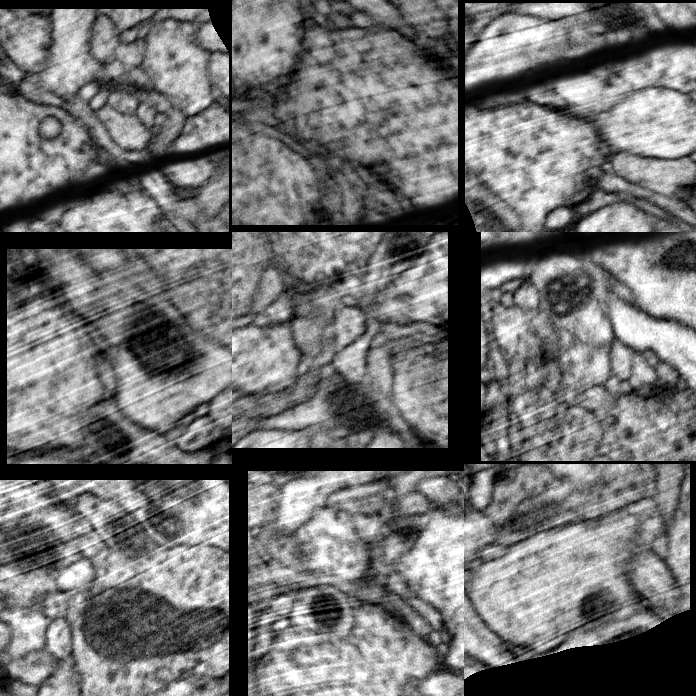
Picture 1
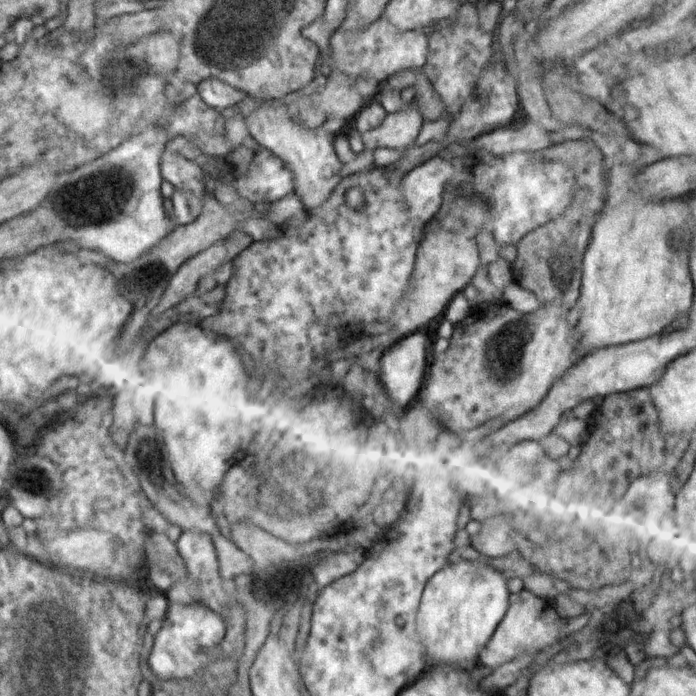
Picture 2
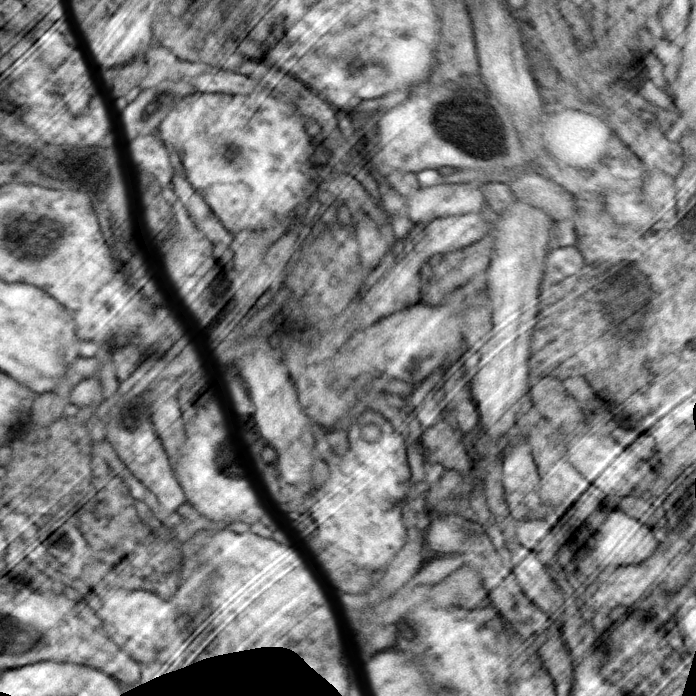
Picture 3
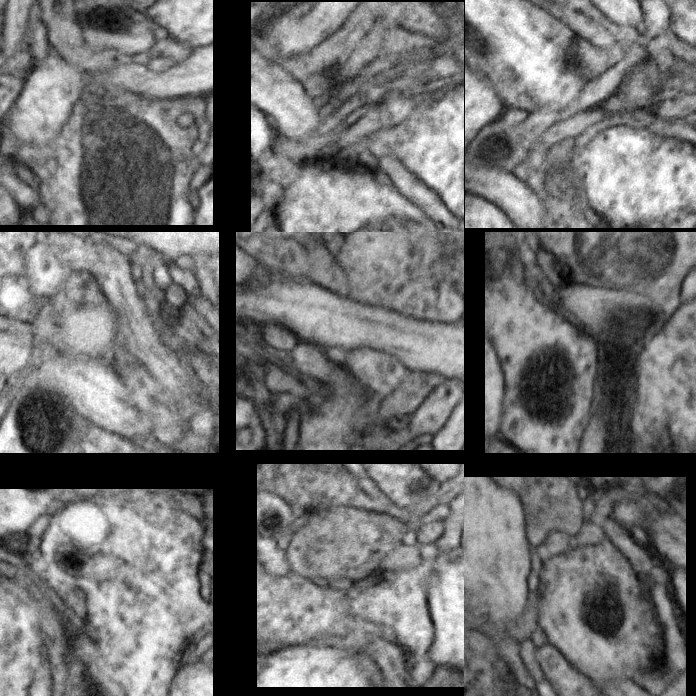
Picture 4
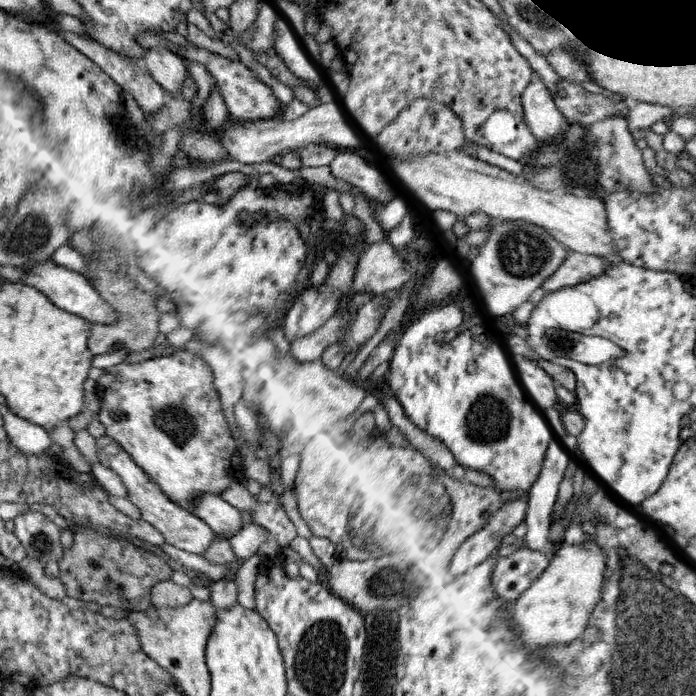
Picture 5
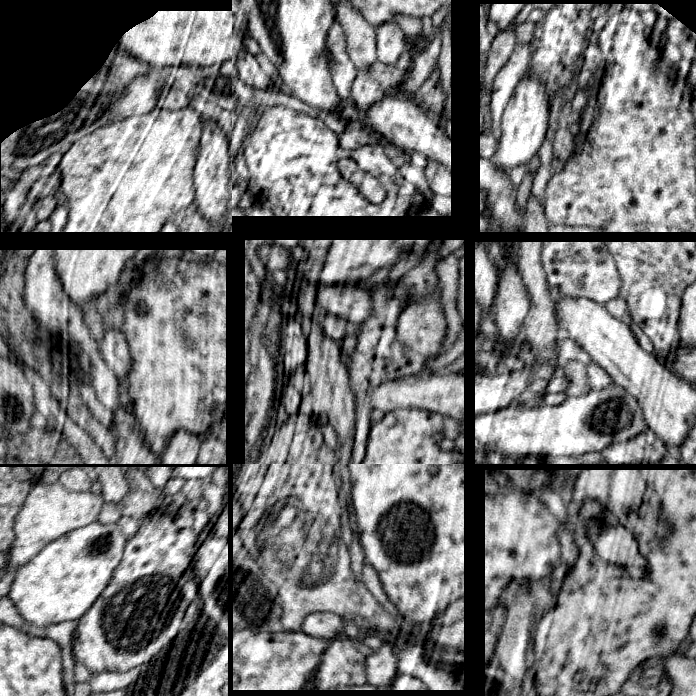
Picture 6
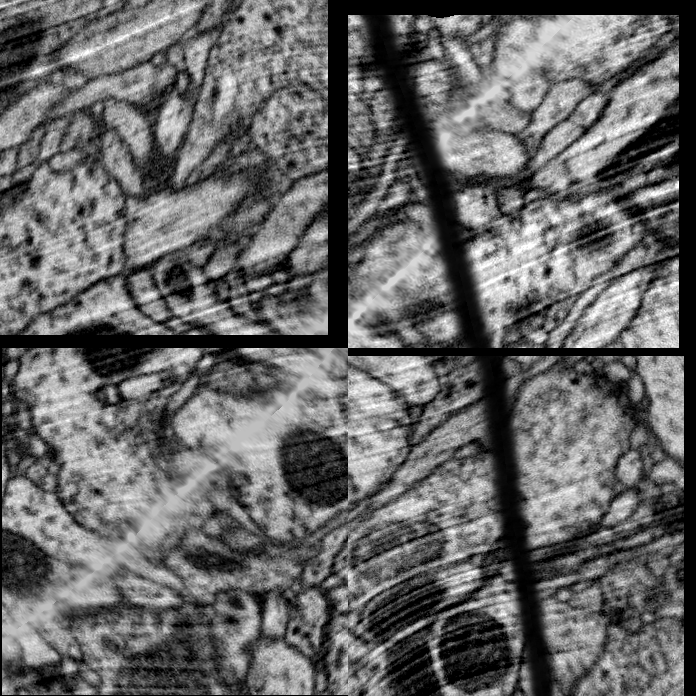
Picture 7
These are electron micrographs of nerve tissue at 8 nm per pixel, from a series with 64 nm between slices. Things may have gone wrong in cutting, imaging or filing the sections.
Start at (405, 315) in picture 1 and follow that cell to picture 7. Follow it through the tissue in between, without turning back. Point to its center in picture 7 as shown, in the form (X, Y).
(307, 445)

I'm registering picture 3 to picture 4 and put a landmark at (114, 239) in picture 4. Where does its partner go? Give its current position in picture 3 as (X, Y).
(679, 147)

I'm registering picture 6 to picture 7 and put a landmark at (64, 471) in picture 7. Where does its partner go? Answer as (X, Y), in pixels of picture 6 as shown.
(624, 665)

